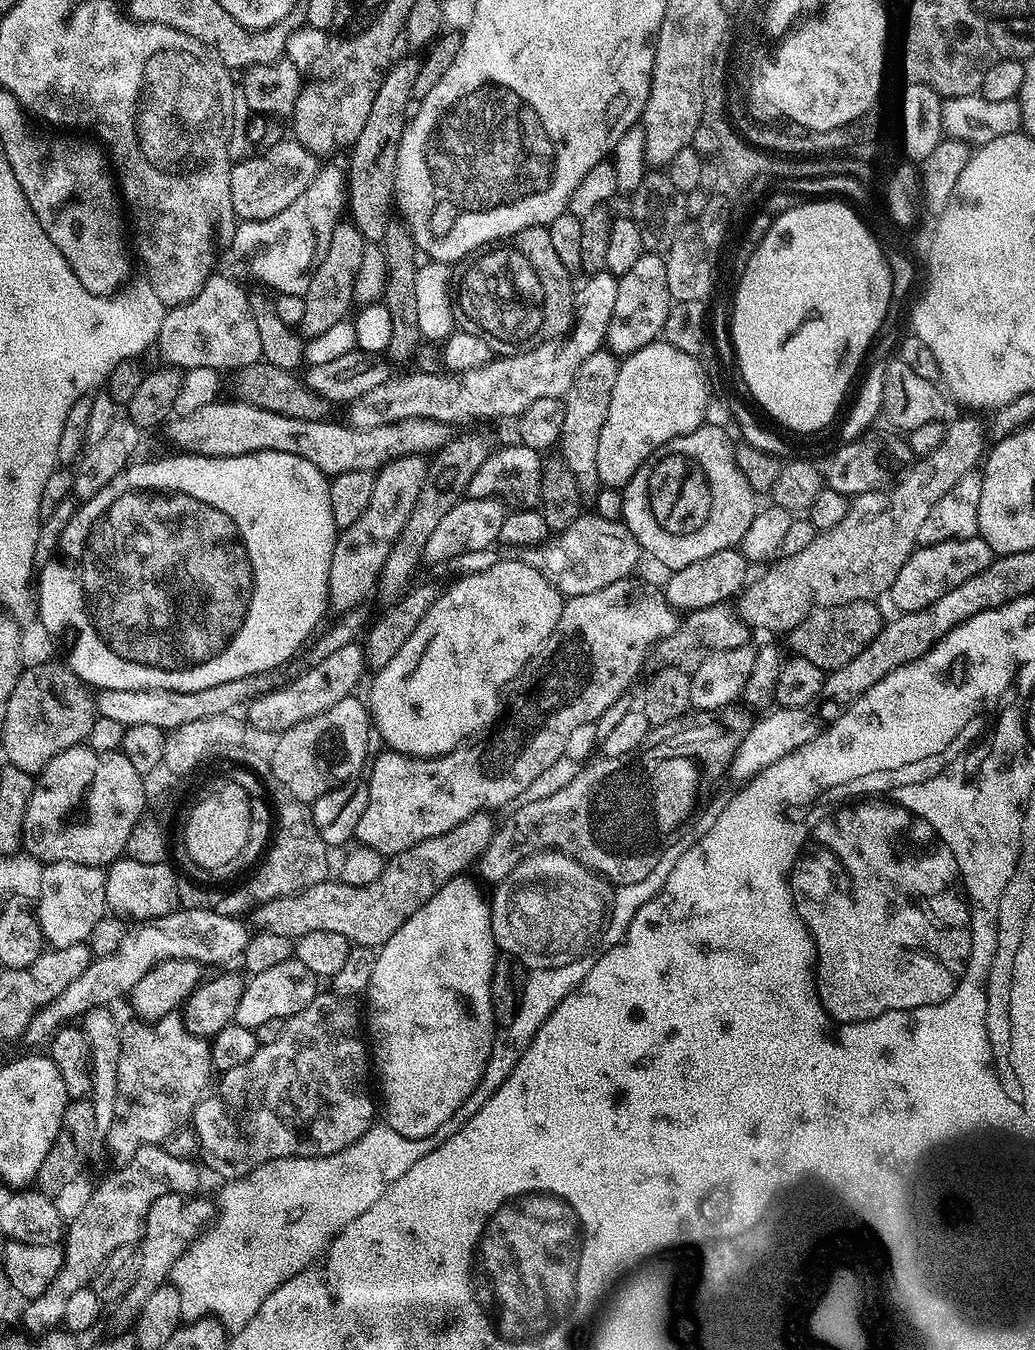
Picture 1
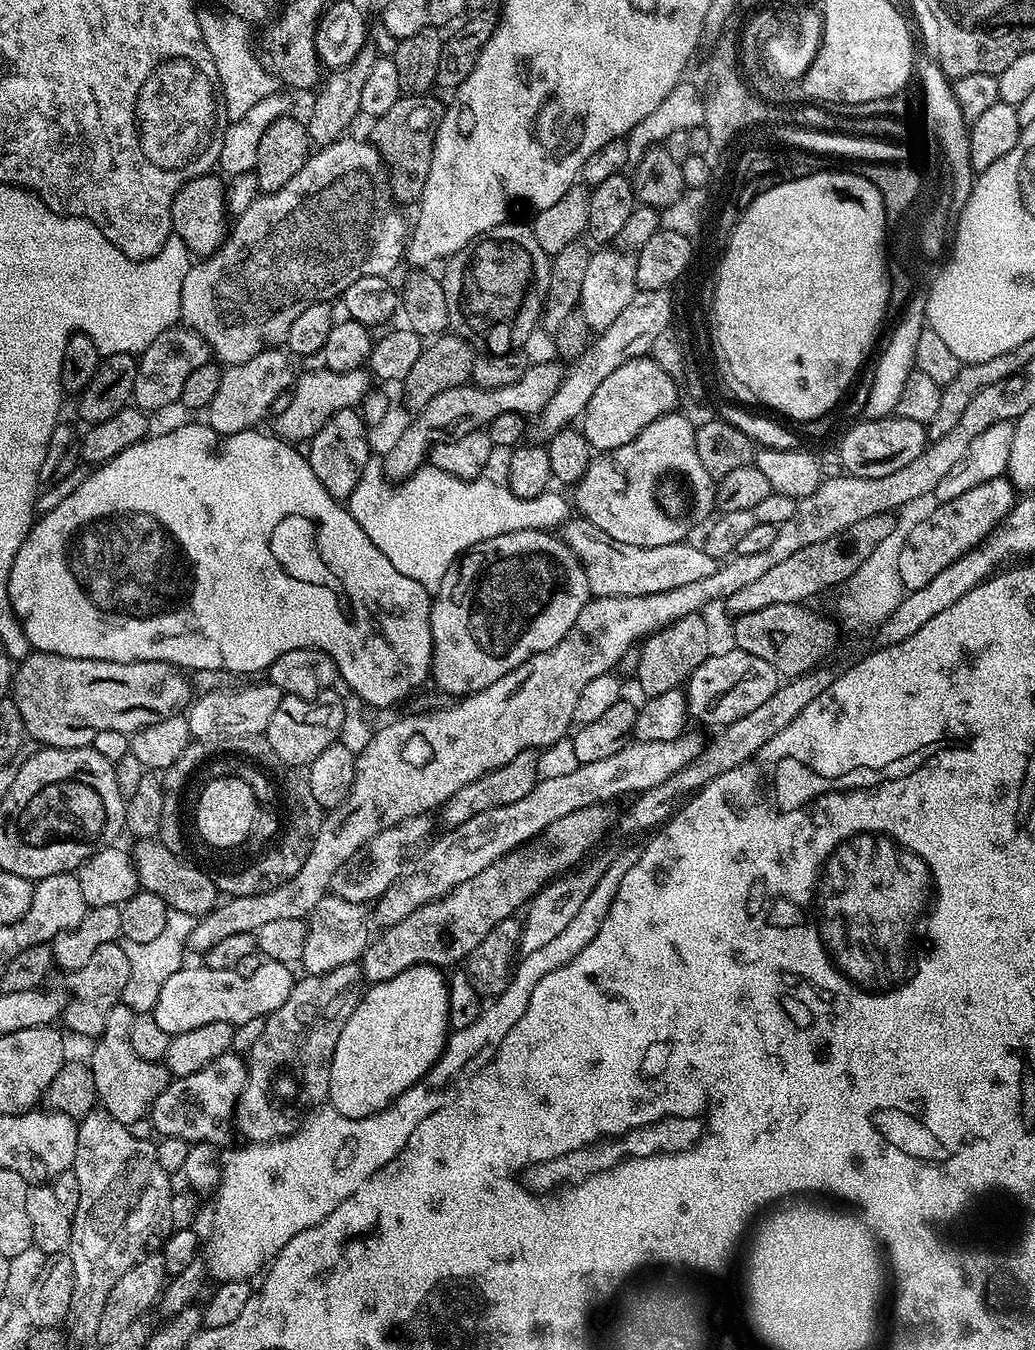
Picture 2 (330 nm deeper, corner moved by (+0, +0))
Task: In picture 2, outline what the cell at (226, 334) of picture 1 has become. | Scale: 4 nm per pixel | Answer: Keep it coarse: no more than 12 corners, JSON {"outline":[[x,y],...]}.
{"outline":[[367,139],[317,147],[182,282],[221,365],[405,259]]}

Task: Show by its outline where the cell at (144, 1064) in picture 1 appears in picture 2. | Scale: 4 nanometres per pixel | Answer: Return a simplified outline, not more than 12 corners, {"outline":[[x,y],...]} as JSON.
{"outline":[[119,1003],[95,1037],[90,1067],[99,1107],[120,1124],[152,1111],[170,1079],[130,1046]]}

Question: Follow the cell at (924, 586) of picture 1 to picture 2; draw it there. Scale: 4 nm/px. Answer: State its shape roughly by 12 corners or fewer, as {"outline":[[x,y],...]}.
{"outline":[[1007,475],[939,501],[911,531],[903,587],[930,586],[1008,517]]}

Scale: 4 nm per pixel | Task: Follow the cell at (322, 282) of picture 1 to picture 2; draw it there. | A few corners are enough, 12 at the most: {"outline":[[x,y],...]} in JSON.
{"outline":[[401,95],[373,119],[370,142],[393,169],[430,174],[445,119],[435,95]]}

